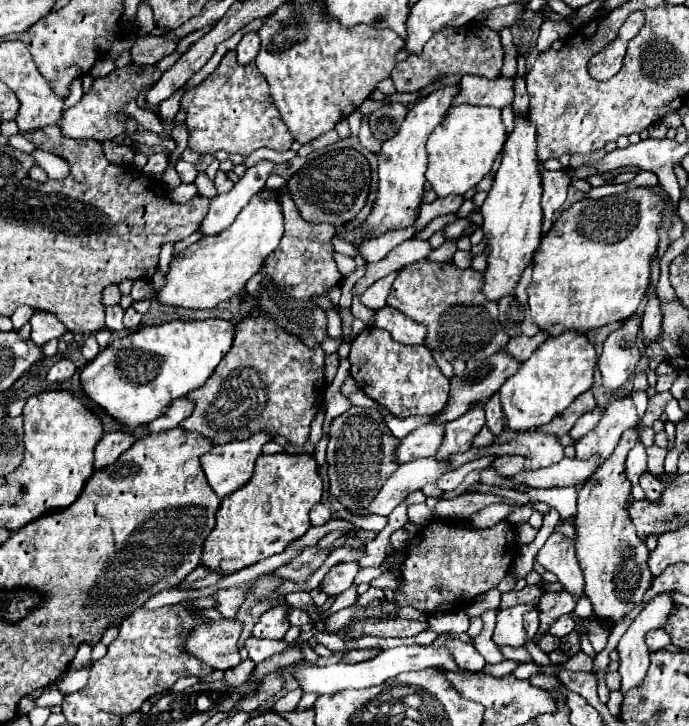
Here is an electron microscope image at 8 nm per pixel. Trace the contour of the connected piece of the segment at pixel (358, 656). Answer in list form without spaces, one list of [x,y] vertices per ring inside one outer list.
[[[355,649],[355,651],[349,651],[349,653],[345,653],[343,661],[345,661],[345,663],[357,663],[357,661],[367,661],[367,659],[375,657],[377,653],[379,653],[379,649]]]

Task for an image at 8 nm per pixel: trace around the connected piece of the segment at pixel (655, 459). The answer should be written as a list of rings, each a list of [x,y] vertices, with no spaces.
[[[652,445],[646,448],[646,453],[649,472],[655,476],[659,476],[664,472],[664,460],[667,454],[666,448]]]

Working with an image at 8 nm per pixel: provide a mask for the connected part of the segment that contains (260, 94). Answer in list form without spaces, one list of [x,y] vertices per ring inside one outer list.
[[[227,51],[219,67],[201,85],[185,91],[181,109],[187,113],[187,147],[197,155],[213,155],[219,149],[227,153],[249,155],[259,147],[285,151],[293,143],[287,125],[281,121],[281,115],[273,105],[269,83],[265,83],[265,77],[261,77],[255,63],[245,67],[237,65],[235,51]]]

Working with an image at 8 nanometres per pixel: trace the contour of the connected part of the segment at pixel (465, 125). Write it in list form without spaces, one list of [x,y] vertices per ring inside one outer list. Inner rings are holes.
[[[467,103],[451,107],[427,141],[427,181],[433,185],[433,191],[439,197],[465,195],[491,171],[493,161],[505,145],[505,139],[507,131],[501,121],[501,109]]]

